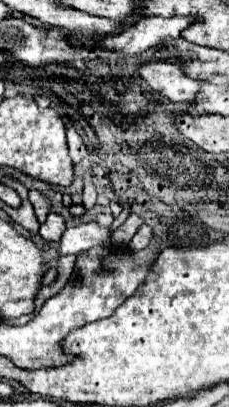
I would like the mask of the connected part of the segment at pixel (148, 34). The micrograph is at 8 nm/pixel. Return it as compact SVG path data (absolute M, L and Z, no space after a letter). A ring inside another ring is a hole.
M142 17L134 25L126 27L122 33L98 41L98 45L104 49L116 49L128 55L138 55L148 47L160 45L168 39L178 39L180 33L192 23L194 17Z

